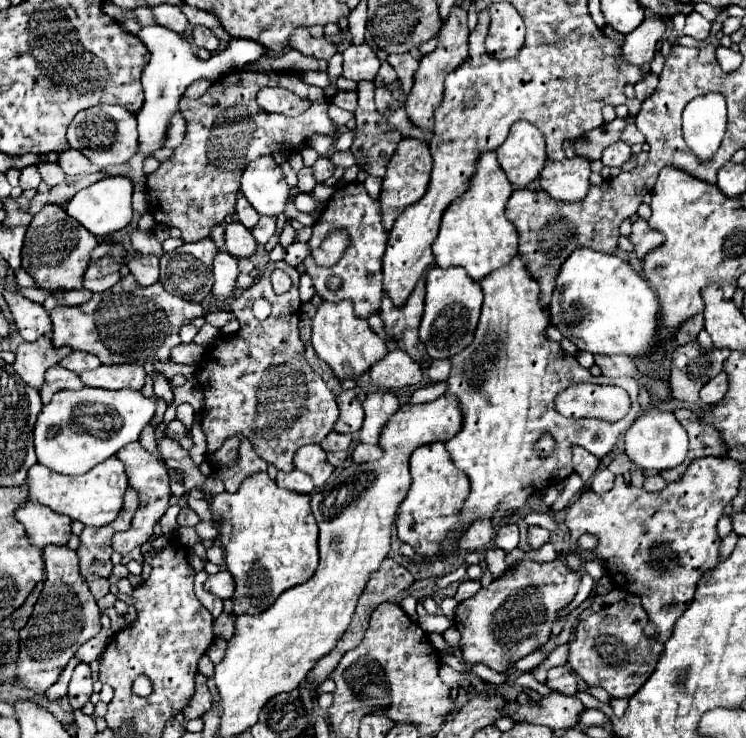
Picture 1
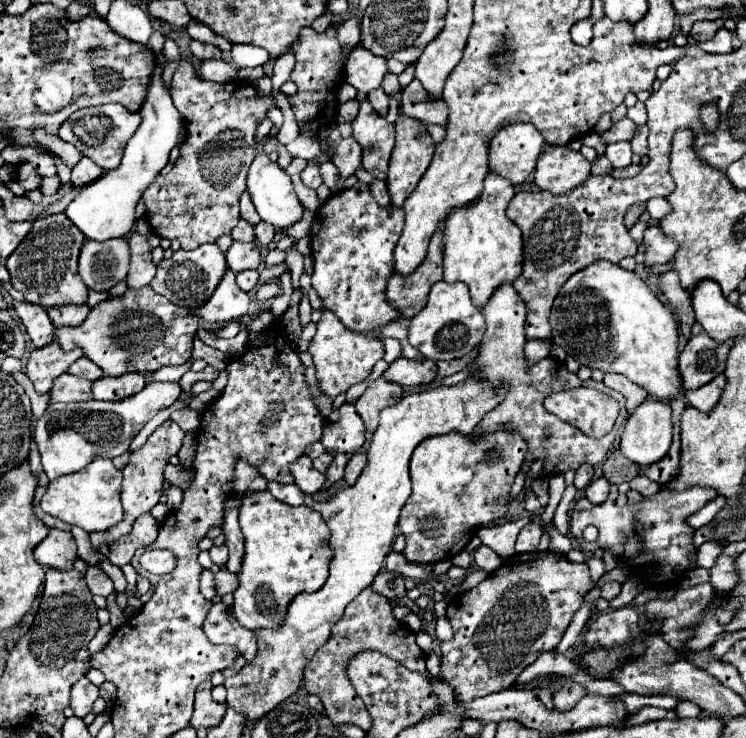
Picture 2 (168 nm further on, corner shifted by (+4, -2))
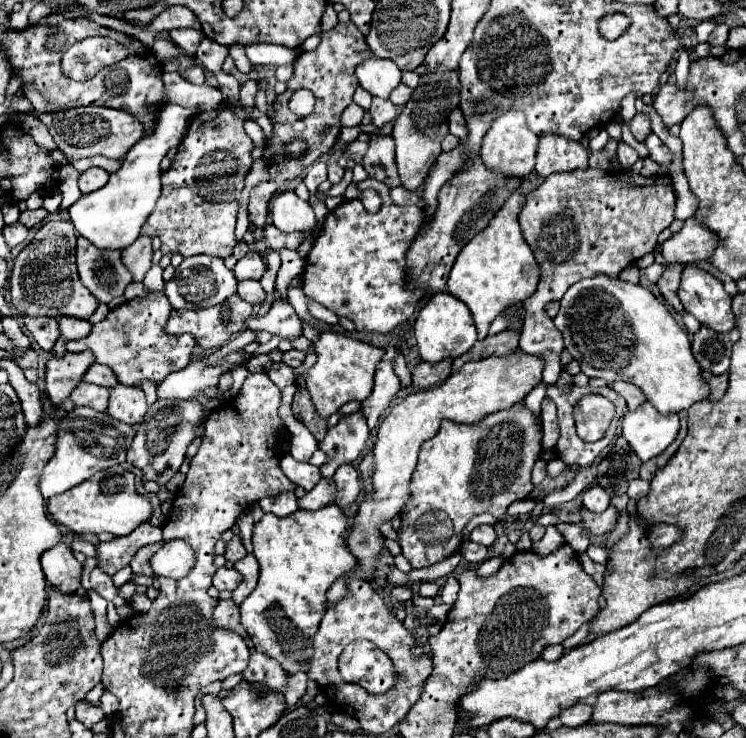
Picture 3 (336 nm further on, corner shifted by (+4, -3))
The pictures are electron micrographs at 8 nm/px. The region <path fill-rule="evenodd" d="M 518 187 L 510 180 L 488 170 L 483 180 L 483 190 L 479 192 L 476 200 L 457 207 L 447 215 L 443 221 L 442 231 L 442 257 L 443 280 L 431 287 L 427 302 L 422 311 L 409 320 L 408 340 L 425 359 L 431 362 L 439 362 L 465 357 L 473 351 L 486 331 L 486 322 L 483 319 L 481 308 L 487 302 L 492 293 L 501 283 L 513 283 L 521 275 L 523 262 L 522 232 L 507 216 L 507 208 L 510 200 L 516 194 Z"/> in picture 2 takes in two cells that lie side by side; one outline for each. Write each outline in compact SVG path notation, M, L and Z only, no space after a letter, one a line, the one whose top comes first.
M488 170L483 190L476 200L457 207L443 221L443 281L466 283L473 305L481 309L501 283L513 283L521 275L522 232L507 216L510 200L518 187L510 180Z
M438 281L431 287L422 311L408 323L410 345L431 362L465 357L479 346L486 331L486 322L481 310L473 305L466 283L460 281Z

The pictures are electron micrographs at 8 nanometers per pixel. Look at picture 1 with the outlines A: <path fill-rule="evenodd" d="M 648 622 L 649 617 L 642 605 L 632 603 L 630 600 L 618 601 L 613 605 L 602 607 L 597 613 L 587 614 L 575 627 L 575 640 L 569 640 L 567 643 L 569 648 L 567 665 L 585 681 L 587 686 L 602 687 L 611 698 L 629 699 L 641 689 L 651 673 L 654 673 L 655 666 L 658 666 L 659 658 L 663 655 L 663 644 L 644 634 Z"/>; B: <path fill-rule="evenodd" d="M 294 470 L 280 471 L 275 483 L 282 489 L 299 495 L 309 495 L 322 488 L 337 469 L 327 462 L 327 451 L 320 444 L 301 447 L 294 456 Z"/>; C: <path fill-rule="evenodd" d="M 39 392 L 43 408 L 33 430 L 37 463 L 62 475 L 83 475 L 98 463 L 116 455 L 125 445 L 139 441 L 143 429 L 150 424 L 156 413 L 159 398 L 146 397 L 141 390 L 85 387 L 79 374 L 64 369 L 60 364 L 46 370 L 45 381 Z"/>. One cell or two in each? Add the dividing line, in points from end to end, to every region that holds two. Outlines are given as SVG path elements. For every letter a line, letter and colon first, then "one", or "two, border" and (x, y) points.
A: one
B: two, border (295, 469), (297, 468), (305, 472), (316, 488)
C: two, border (84, 387), (59, 390), (47, 403), (43, 404)

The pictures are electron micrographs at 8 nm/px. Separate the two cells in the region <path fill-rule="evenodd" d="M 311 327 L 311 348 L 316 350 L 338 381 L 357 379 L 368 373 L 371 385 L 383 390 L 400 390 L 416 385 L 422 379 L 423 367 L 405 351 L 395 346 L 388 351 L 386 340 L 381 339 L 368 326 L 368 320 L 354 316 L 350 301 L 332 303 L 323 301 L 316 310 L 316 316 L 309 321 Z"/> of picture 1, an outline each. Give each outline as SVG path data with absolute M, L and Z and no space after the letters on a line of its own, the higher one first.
M323 301L316 310L316 316L309 321L311 327L311 348L316 350L338 381L357 379L369 371L388 354L386 340L381 339L368 326L368 320L354 316L353 304L350 301L332 303Z
M395 346L386 357L367 371L371 385L383 390L400 390L422 379L423 367L405 351Z

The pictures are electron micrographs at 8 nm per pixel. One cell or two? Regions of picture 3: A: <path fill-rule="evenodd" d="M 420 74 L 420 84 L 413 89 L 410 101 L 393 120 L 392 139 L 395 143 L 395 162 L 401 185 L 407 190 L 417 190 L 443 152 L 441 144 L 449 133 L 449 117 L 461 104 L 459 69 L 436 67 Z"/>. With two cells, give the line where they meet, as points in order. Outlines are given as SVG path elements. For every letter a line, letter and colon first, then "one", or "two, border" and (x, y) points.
A: one

